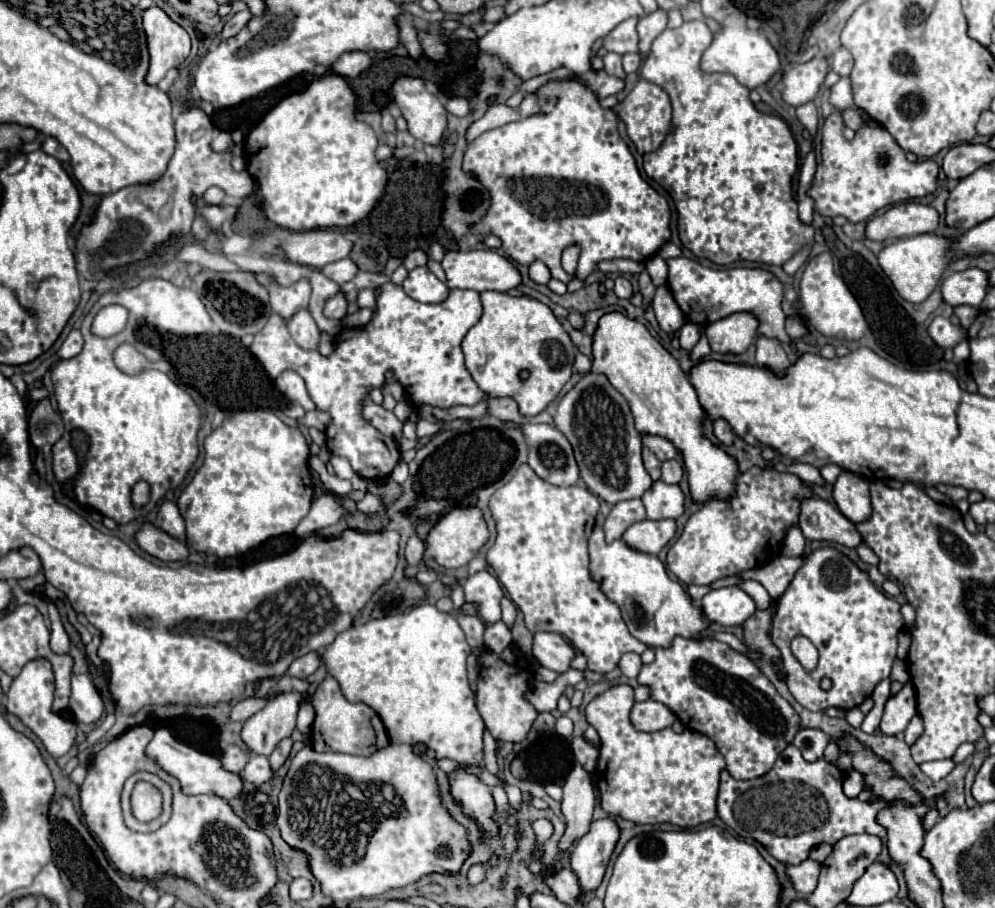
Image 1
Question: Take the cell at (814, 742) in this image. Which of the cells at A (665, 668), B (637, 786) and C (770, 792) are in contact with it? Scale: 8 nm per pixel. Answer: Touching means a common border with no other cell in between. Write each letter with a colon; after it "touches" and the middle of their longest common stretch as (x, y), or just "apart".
A: touches (795, 735)
B: apart
C: touches (802, 754)

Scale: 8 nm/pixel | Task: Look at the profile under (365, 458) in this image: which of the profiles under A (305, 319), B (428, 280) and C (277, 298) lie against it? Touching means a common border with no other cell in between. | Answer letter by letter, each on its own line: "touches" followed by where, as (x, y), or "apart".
A: touches (295, 341)
B: touches (421, 301)
C: touches (279, 315)

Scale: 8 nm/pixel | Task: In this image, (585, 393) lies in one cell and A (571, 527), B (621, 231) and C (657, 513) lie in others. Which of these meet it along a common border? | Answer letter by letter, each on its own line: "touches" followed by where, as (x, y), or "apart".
A: touches (591, 492)
B: apart
C: touches (646, 490)

